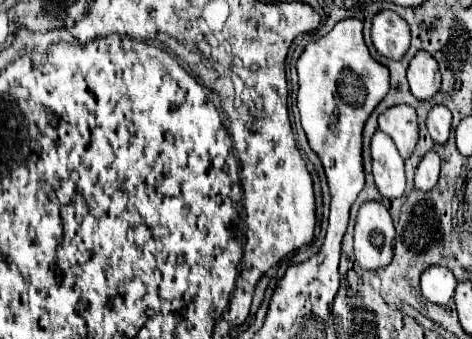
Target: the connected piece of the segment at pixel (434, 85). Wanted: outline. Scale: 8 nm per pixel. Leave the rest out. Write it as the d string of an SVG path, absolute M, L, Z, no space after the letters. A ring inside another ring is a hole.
M417 52L407 68L407 80L417 100L429 100L439 92L441 72L429 52Z

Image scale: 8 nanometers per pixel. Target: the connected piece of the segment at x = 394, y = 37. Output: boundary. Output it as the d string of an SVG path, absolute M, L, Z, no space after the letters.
M381 10L373 18L371 40L375 48L391 60L401 60L411 42L409 24L393 10Z

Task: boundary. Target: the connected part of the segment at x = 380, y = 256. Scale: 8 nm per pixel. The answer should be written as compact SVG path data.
M365 202L355 224L355 260L363 270L379 270L393 258L395 226L379 202Z

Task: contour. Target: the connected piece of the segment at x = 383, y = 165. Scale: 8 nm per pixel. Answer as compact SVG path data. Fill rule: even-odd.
M377 130L371 140L373 156L373 176L383 198L399 198L405 190L405 170L403 158L399 156L393 140Z

